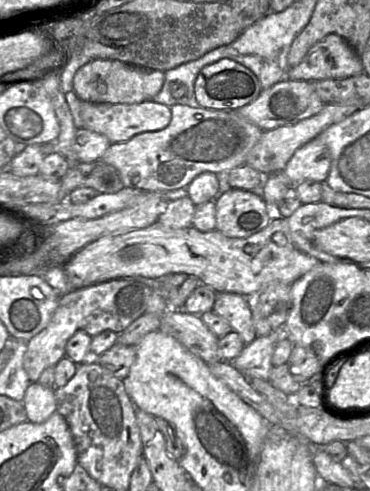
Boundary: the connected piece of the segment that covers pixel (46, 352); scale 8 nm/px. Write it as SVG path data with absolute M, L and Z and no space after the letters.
M114 279L76 289L60 295L58 306L48 325L27 342L23 367L30 381L38 382L41 373L66 357L67 341L76 332L83 330L91 337L103 331L120 334L145 312L152 289L138 280Z

